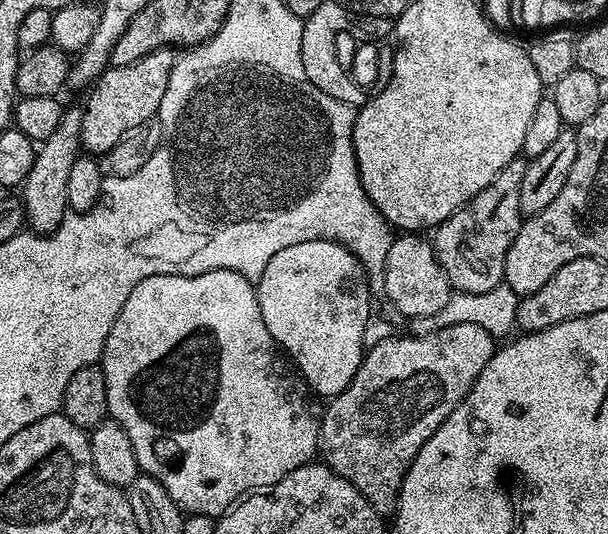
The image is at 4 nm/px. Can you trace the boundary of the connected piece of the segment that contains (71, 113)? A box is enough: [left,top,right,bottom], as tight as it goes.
[22,106,83,233]

